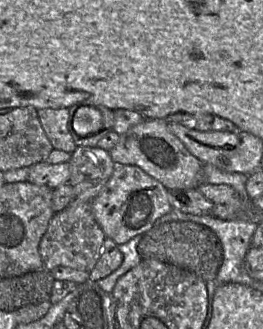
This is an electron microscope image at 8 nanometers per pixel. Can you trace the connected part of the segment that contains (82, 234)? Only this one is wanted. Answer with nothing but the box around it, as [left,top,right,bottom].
[39,200,105,273]

